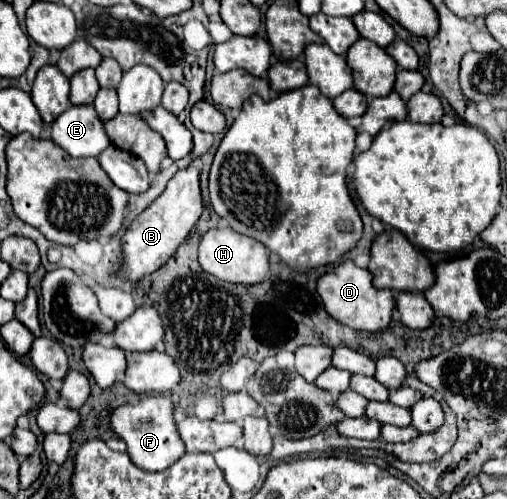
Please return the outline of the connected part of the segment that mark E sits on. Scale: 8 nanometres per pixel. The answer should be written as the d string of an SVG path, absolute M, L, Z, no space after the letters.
M91 106L67 108L53 122L51 138L73 158L97 158L111 144L103 130L103 122L99 116L95 116L95 110Z

